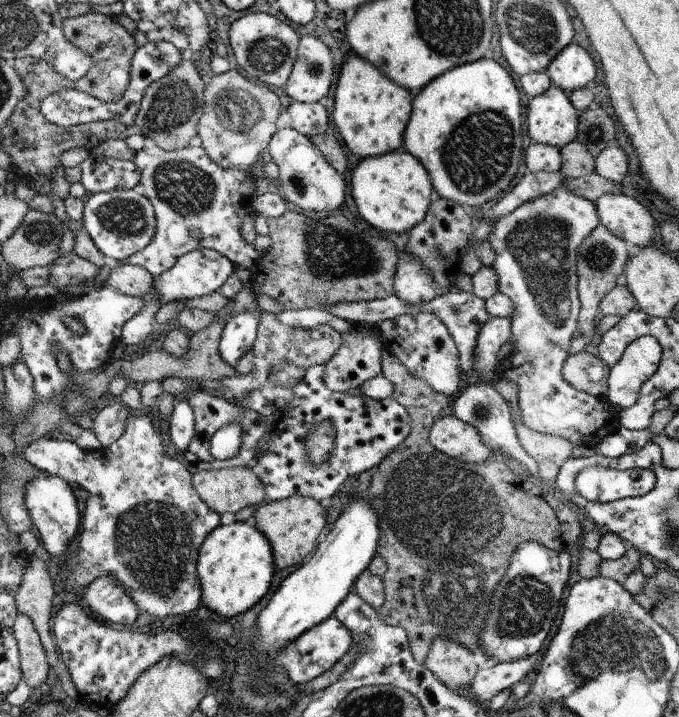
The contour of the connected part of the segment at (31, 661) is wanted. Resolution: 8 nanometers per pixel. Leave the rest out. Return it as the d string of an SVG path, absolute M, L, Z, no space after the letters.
M20 614L15 618L14 636L20 652L21 673L24 682L32 686L40 686L48 678L48 658L38 638L38 626L30 616Z

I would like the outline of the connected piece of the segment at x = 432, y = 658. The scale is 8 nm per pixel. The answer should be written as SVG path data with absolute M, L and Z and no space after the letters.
M442 636L432 642L424 666L449 689L455 691L462 687L464 693L478 672L473 652Z

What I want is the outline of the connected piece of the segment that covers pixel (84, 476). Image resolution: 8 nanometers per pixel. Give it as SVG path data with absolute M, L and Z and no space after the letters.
M148 414L132 416L127 430L108 448L93 451L80 449L76 443L42 436L22 448L22 456L32 466L59 476L88 492L84 510L84 528L74 552L58 562L59 581L64 584L68 598L80 597L92 582L100 576L116 576L131 594L141 612L154 619L178 616L194 612L202 603L202 589L196 572L201 544L212 530L220 526L220 515L200 500L192 486L192 468L186 468L178 460L166 454L162 438L148 418Z

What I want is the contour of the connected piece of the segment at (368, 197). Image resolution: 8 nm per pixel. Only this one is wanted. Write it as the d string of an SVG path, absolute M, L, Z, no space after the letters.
M403 148L364 158L352 172L352 198L358 214L368 224L388 233L408 233L420 224L430 208L432 190L434 186L424 165Z

